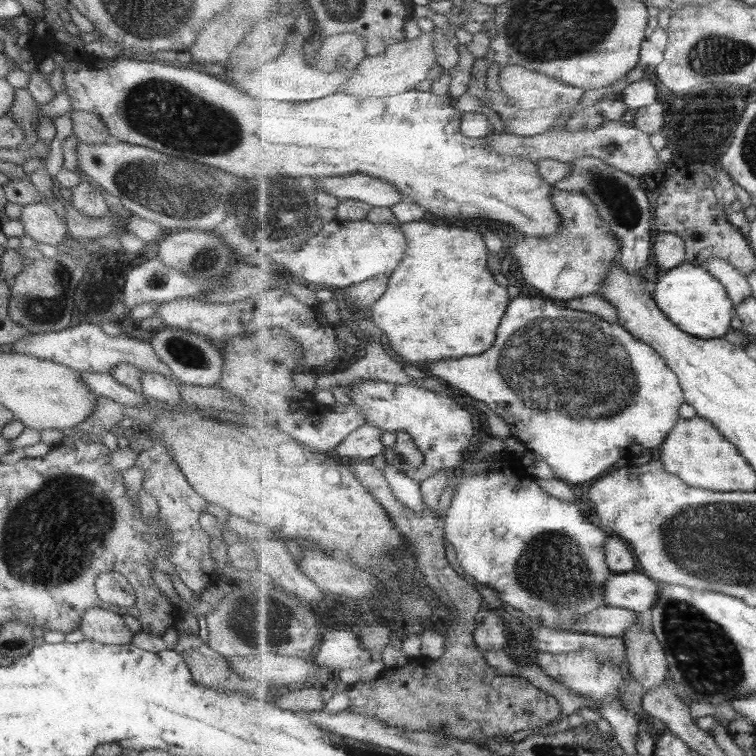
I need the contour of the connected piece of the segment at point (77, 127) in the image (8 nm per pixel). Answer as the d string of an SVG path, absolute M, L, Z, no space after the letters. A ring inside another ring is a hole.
M74 111L71 112L73 135L85 144L116 144L116 139L110 135L108 126L104 120L92 112Z

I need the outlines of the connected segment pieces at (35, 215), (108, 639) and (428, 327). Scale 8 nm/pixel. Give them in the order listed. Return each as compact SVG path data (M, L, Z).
M41 202L26 205L18 220L24 225L25 234L37 242L58 246L68 241L66 220L56 214L52 205Z
M105 605L88 609L80 618L79 629L85 639L111 645L132 643L134 632L126 626L123 616L110 612Z
M427 220L406 223L403 225L404 232L408 236L408 244L410 249L406 253L406 259L400 263L400 267L396 272L391 275L391 282L388 292L380 299L374 306L372 306L372 318L375 324L384 331L389 340L390 345L404 360L413 363L415 366L425 367L426 365L434 362L441 362L451 359L460 359L466 356L479 356L488 352L498 340L499 330L505 319L506 313L509 311L510 303L513 301L510 298L510 292L506 286L502 286L502 282L498 279L497 275L490 270L490 262L488 262L488 246L484 235L480 232L474 232L464 229L462 227L436 225Z

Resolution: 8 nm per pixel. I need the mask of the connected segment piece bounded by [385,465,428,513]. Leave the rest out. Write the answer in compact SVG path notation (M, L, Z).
M388 465L386 467L386 476L388 482L392 485L396 496L410 508L414 509L417 513L424 513L428 510L424 496L422 485L416 479L406 476L400 468Z

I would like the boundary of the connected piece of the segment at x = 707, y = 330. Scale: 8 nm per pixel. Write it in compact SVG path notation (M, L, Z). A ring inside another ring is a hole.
M686 262L669 270L657 283L654 298L658 306L670 316L670 320L692 336L706 340L718 339L733 330L732 320L734 320L736 304L730 298L726 286L706 266Z

